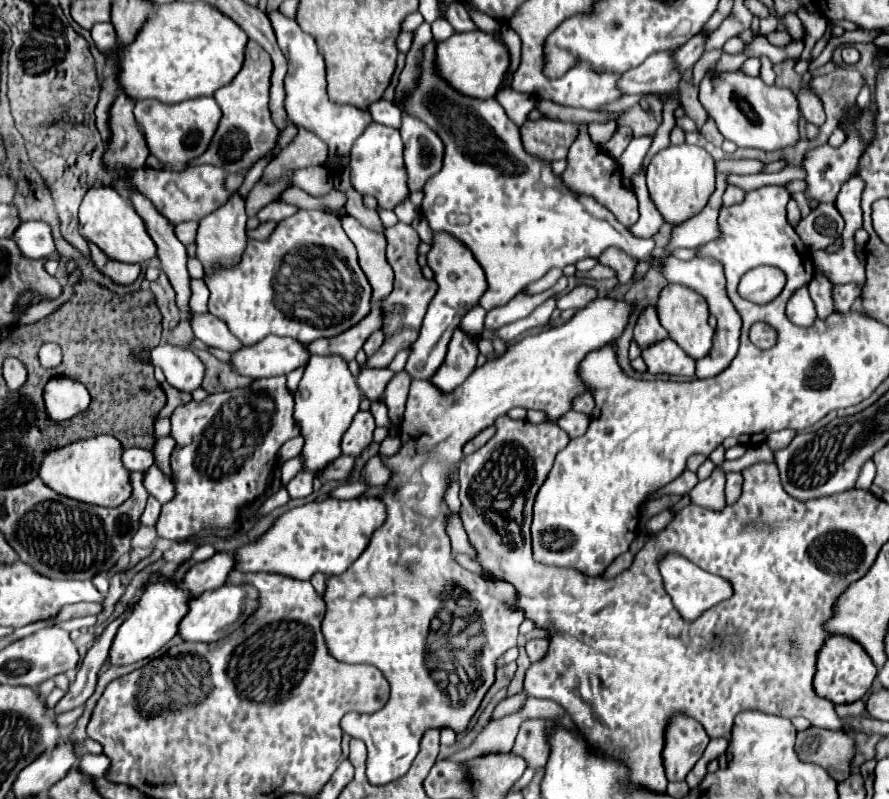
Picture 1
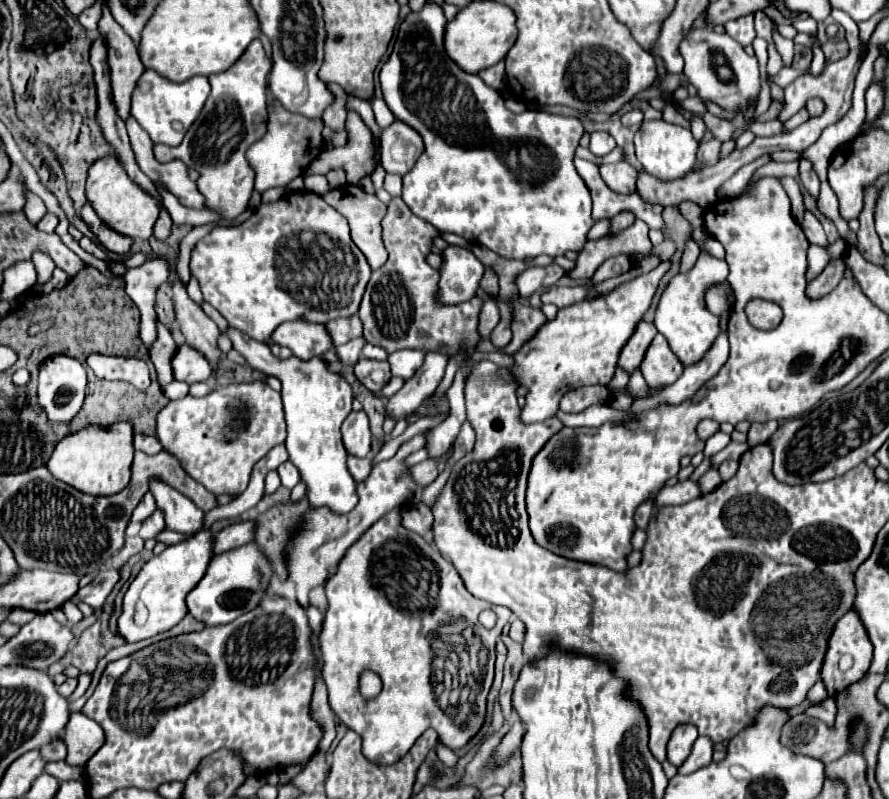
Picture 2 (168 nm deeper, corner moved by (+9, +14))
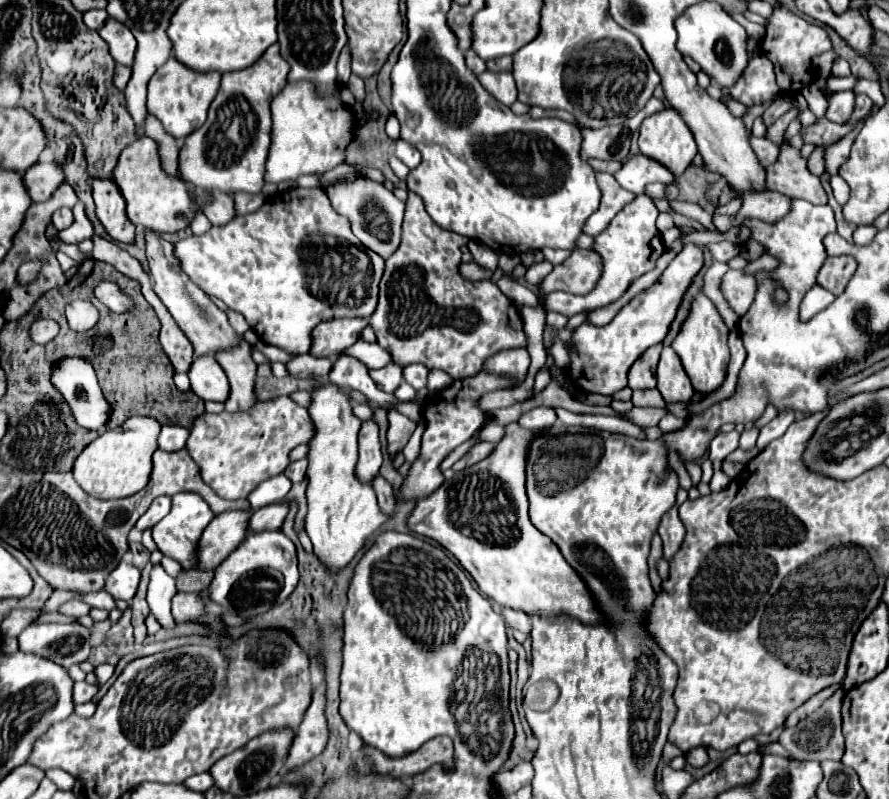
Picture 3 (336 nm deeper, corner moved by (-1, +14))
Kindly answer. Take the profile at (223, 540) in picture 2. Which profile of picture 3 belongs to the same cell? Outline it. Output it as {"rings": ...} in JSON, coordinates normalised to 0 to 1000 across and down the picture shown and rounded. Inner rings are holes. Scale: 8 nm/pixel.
{"rings":[[[310,628],[310,631],[304,631],[304,633],[297,633],[297,636],[290,636],[283,648],[281,648],[281,663],[313,663],[317,661],[317,653],[324,643],[324,628]]]}

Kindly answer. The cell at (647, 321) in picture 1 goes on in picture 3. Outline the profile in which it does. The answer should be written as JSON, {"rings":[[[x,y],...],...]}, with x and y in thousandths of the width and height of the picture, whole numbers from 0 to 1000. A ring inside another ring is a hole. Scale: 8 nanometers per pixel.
{"rings":[[[745,431],[729,436],[709,461],[706,466],[706,483],[711,488],[731,488],[738,486],[738,456],[742,451],[742,441],[745,441]]]}

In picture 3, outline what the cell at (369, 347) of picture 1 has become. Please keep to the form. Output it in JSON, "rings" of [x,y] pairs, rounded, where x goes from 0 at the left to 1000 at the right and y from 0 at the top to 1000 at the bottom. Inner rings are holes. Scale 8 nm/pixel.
{"rings":[[[387,443],[380,446],[369,473],[371,473],[371,481],[382,483],[387,488],[403,488],[423,508],[430,508],[434,513],[448,513],[457,518],[461,526],[466,526],[468,531],[475,526],[475,516],[468,503],[450,503],[445,496],[436,496],[434,491],[425,488],[414,468],[414,461],[400,448],[394,448]]]}

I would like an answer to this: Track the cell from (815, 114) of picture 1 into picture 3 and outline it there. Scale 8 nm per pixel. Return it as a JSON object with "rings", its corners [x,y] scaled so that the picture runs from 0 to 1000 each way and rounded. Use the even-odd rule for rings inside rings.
{"rings":[[[952,113],[952,115],[943,115],[934,123],[934,130],[931,130],[931,143],[929,148],[940,153],[940,155],[952,155],[961,140],[961,123],[963,118]]]}

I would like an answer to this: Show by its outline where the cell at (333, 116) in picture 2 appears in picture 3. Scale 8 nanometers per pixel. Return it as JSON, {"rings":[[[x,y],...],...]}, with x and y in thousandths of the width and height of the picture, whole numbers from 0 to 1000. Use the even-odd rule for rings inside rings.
{"rings":[[[389,58],[380,70],[380,103],[389,105],[394,98],[394,60]]]}

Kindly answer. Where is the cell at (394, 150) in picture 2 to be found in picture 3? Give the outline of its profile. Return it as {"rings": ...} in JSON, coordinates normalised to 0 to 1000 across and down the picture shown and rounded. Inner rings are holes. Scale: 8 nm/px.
{"rings":[[[448,173],[445,180],[443,180],[443,193],[445,193],[461,213],[472,205],[472,193],[470,193],[470,188],[466,188],[466,183],[457,180],[457,178],[450,175],[450,173]]]}

